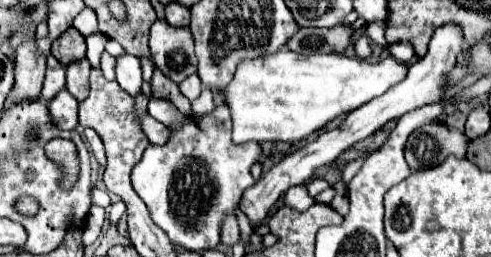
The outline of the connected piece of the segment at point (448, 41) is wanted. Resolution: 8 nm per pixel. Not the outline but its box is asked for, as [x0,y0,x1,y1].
[241,24,465,226]

